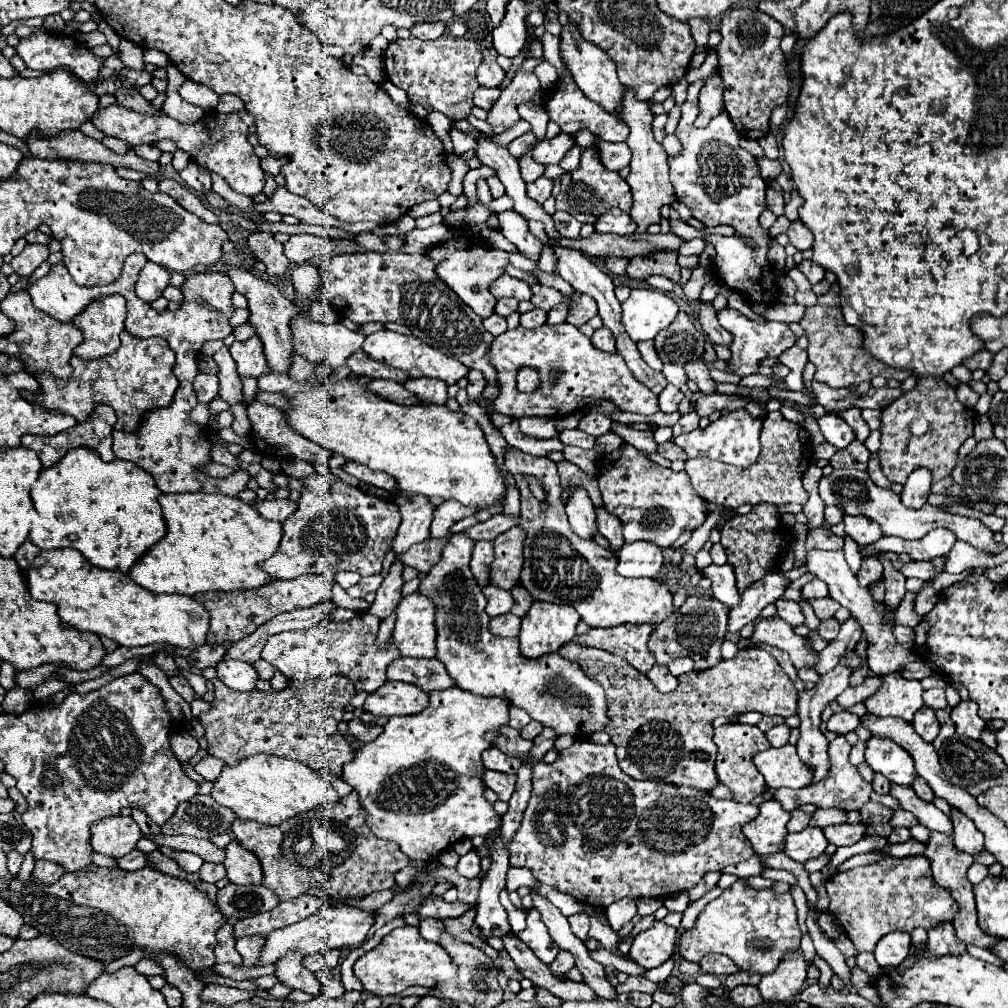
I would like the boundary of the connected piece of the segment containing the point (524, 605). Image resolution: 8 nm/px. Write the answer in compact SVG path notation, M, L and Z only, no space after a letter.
M515 585L511 589L511 595L515 599L515 605L513 605L511 613L517 615L517 617L525 617L527 611L529 611L529 607L531 607L531 603L533 603L533 597L529 595L527 589L521 589L521 585Z

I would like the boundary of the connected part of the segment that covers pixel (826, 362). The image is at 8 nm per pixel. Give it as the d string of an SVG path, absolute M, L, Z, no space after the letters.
M831 285L831 289L817 297L817 303L805 311L801 327L807 331L809 339L809 361L815 365L815 381L825 383L833 389L855 387L863 381L871 381L875 375L883 375L887 379L907 379L911 371L895 369L879 363L867 349L863 349L863 331L845 323L841 305L839 305L839 285Z

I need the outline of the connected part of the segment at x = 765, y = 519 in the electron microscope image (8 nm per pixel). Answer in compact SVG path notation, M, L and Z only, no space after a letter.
M769 503L753 505L753 509L747 515L741 517L729 517L727 523L721 527L721 545L727 551L727 563L735 569L737 577L737 589L739 595L755 581L759 581L765 573L777 571L781 557L789 551L789 535L773 535L785 531L777 507Z

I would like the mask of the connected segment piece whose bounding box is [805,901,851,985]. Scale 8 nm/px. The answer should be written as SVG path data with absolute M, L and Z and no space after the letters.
M809 901L808 907L809 911L805 923L809 935L811 935L811 939L813 939L813 945L815 945L817 955L821 955L821 957L831 965L831 969L835 971L835 975L837 975L841 981L845 981L845 985L851 985L851 983L849 983L851 973L849 973L849 967L845 965L843 953L835 947L835 943L833 943L831 939L827 939L827 937L821 933L819 925L817 925L817 921L815 921L815 915L810 908Z

